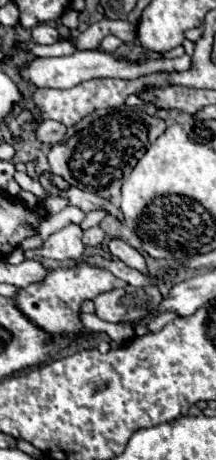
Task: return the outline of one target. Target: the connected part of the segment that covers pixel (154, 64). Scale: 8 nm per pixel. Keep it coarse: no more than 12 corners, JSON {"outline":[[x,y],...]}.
{"outline":[[103,51],[35,57],[21,67],[35,87],[69,89],[95,77],[137,79],[185,71],[191,59],[121,61]]}

